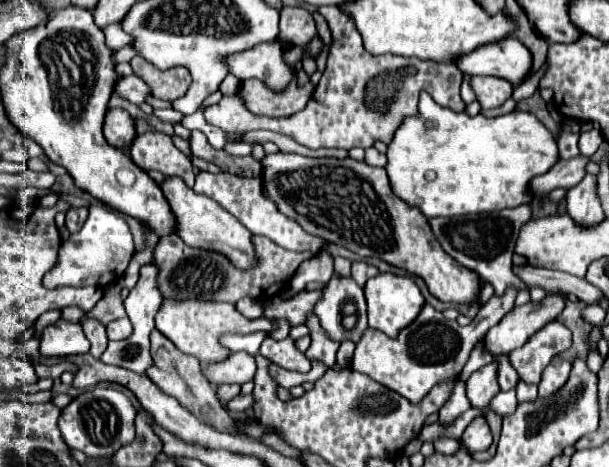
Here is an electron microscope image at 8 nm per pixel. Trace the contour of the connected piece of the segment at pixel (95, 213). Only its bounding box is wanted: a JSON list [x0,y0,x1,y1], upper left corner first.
[43,204,135,288]

